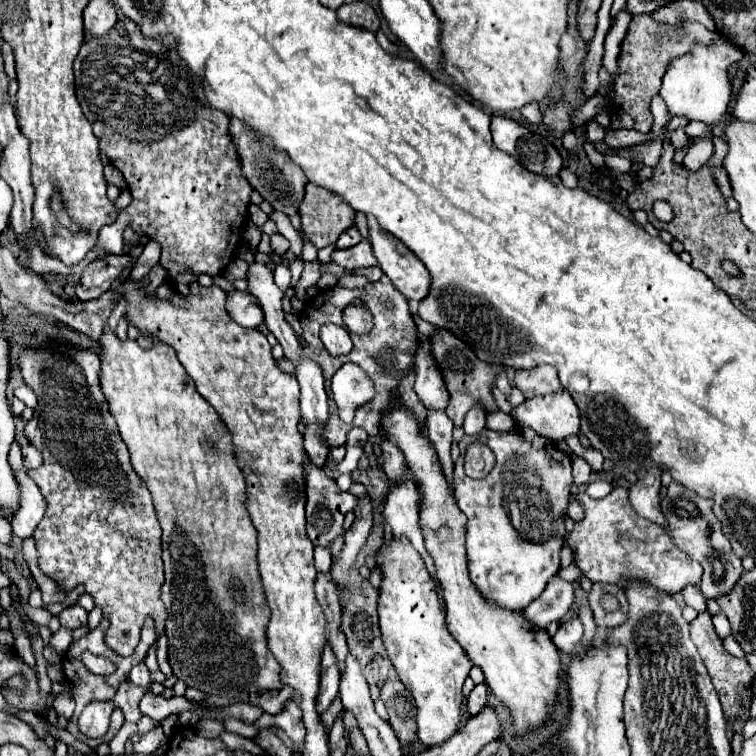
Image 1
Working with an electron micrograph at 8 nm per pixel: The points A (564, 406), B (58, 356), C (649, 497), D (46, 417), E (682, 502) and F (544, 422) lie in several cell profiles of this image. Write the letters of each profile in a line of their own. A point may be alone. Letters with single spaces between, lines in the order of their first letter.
A F
B D
C
E

